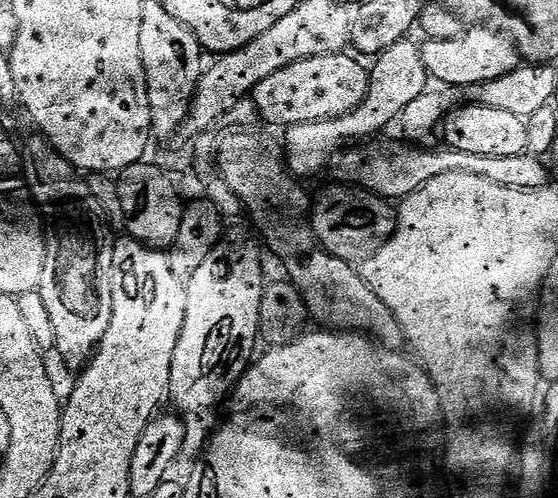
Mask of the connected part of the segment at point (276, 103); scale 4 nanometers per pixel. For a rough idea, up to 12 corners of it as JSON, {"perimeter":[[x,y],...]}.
{"perimeter":[[345,52],[278,68],[250,95],[287,128],[350,114],[370,77]]}

